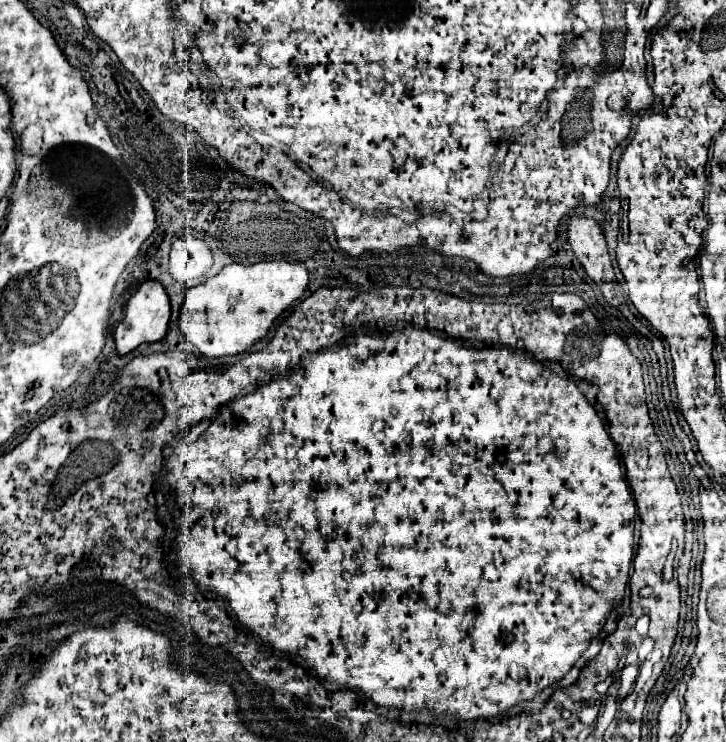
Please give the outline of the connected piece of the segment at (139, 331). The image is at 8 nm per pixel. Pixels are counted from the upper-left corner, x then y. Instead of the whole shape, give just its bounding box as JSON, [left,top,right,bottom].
[112,280,170,356]

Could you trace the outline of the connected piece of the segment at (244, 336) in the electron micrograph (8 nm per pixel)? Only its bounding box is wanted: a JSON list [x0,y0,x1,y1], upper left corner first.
[180,260,310,358]

